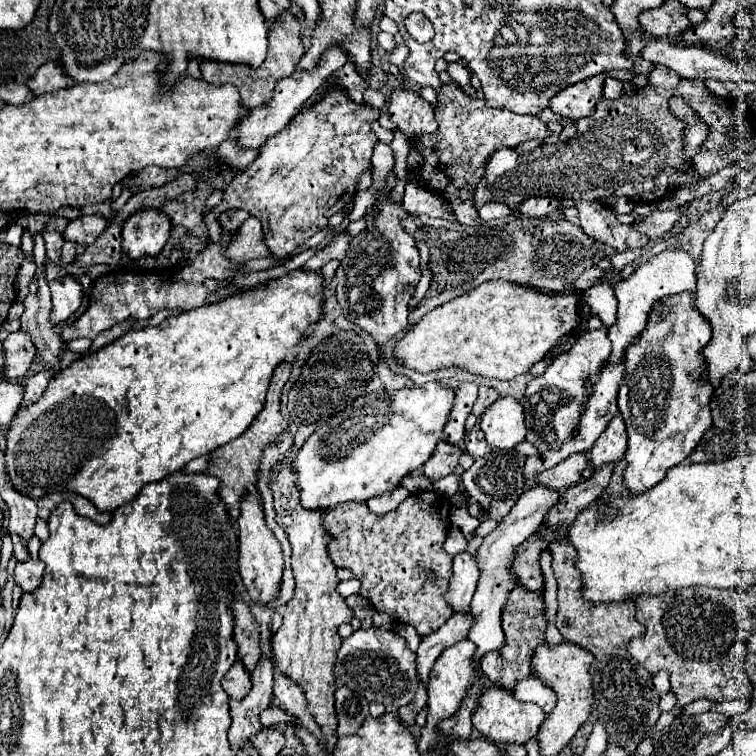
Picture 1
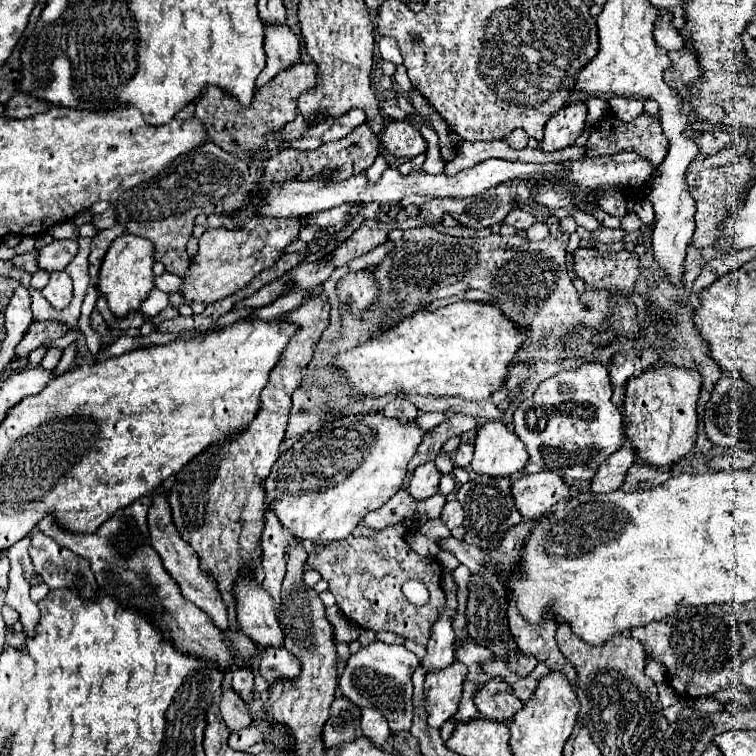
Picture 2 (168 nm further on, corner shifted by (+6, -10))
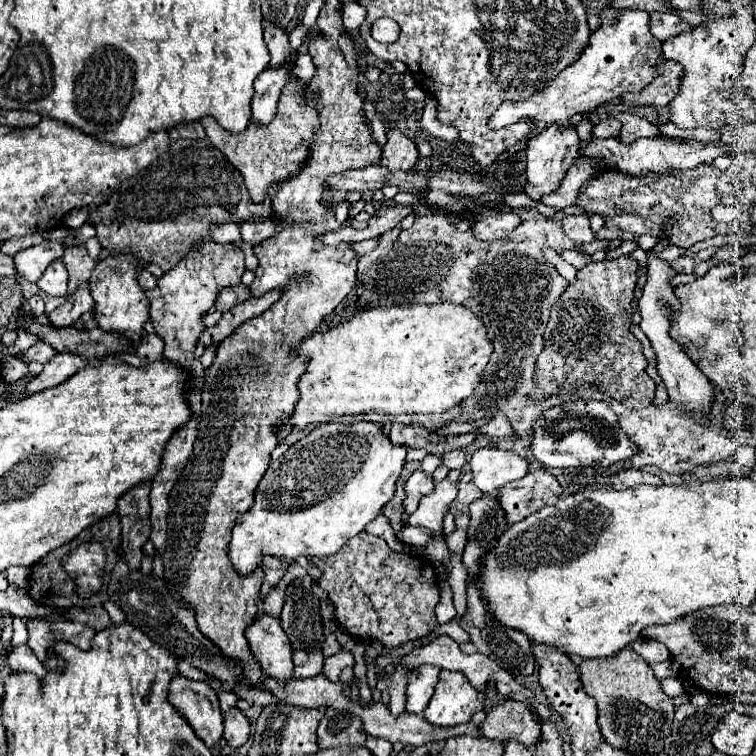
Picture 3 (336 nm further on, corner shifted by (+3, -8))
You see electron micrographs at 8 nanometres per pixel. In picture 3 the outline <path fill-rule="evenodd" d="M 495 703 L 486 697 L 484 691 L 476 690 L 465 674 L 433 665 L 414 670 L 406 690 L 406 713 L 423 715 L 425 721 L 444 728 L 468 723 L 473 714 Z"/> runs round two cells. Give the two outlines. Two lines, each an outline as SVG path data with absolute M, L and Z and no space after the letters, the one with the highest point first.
M423 665L413 671L406 690L406 713L423 715L439 682L440 672L441 668L433 665Z
M441 669L439 682L423 717L430 724L445 728L468 723L473 714L495 703L486 697L484 691L476 690L465 674Z

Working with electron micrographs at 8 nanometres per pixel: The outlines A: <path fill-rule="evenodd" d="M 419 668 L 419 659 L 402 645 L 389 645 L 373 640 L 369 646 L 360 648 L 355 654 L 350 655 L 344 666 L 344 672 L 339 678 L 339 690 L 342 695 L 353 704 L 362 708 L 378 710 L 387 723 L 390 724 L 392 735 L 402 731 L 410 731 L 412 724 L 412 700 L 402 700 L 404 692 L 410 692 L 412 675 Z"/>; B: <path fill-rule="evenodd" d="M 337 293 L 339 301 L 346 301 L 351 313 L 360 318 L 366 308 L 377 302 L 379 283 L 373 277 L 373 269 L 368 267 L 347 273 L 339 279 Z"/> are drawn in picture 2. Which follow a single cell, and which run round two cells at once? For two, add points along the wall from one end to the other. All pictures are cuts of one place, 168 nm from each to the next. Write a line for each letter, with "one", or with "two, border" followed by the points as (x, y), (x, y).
A: one
B: one

